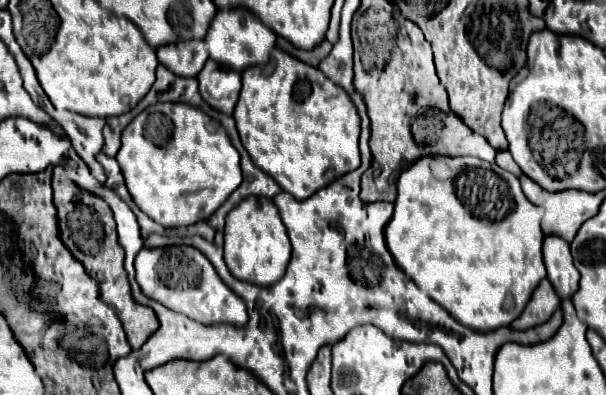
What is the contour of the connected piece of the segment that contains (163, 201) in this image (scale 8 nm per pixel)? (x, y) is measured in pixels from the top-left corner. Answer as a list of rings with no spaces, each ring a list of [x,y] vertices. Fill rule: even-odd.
[[[158,102],[140,112],[124,128],[116,160],[122,168],[128,192],[140,210],[162,226],[190,226],[198,220],[208,220],[208,216],[216,212],[242,182],[240,154],[232,146],[226,128],[200,108],[184,102]]]

